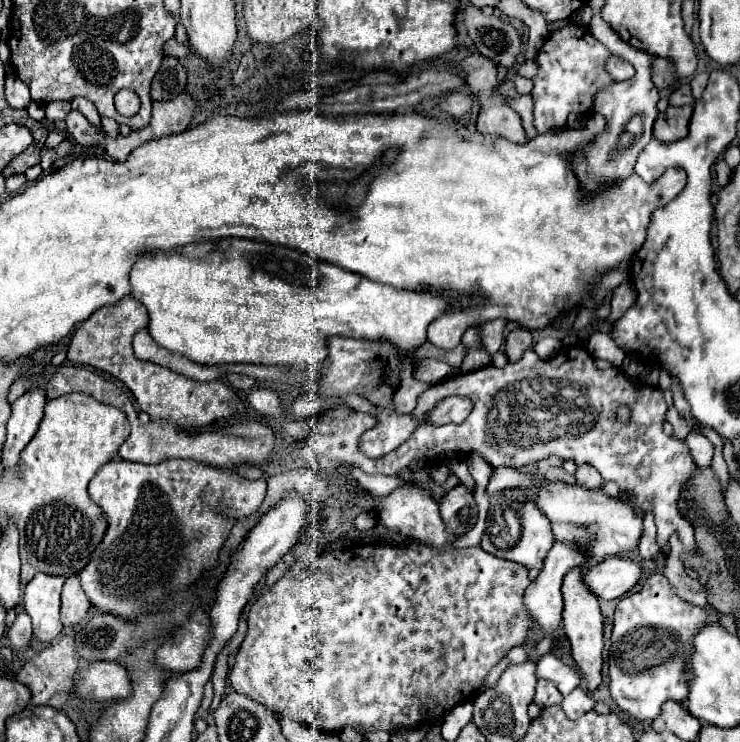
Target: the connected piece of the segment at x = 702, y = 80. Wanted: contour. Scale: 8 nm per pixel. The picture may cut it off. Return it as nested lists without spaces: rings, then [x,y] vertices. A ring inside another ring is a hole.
[[[702,72],[694,76],[694,78],[690,82],[690,87],[692,90],[692,94],[694,96],[695,102],[697,102],[701,97],[702,93],[704,92],[707,83],[709,79],[709,73],[707,72]]]

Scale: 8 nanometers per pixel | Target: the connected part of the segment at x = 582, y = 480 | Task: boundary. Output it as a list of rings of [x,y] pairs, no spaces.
[[[580,464],[578,470],[576,470],[576,474],[574,474],[574,478],[576,478],[576,482],[582,484],[584,488],[602,488],[602,484],[604,484],[600,472],[594,470],[594,468],[588,466],[588,464]]]

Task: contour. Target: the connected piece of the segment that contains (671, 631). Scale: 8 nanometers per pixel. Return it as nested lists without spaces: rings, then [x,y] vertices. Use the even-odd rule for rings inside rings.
[[[652,574],[634,594],[622,596],[614,614],[610,646],[610,692],[616,704],[638,720],[652,722],[666,700],[684,702],[692,638],[708,622],[704,608],[680,598],[664,574]]]

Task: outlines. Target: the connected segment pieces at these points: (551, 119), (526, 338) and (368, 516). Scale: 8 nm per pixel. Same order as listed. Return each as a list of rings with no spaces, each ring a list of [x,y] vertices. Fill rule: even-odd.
[[[566,24],[548,34],[536,56],[538,72],[532,78],[534,88],[530,92],[534,100],[534,128],[538,130],[538,134],[550,130],[564,130],[570,114],[592,114],[594,96],[602,88],[614,84],[614,78],[606,70],[606,60],[610,56],[610,50],[600,44],[586,26]]]
[[[516,328],[506,338],[506,356],[508,360],[520,360],[520,356],[534,346],[534,336],[526,328]]]
[[[362,512],[362,514],[358,514],[356,516],[356,520],[354,520],[354,528],[358,530],[358,532],[366,532],[366,530],[372,530],[372,528],[376,528],[376,518],[374,518],[374,514],[372,512]]]

